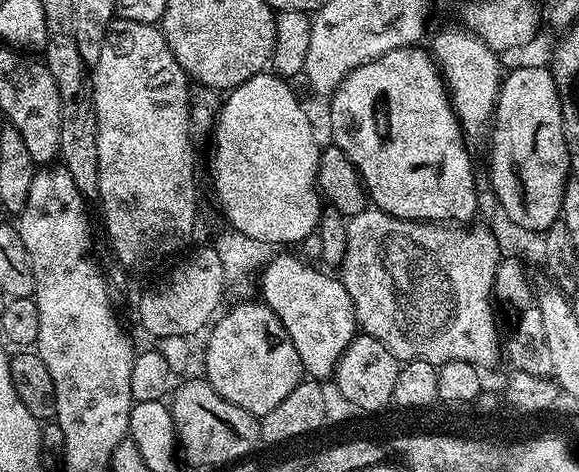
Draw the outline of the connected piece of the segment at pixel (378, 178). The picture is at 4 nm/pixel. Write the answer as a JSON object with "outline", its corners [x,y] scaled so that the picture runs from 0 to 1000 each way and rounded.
{"outline":[[[715,95],[675,106],[674,110],[667,110],[667,119],[639,127],[632,136],[611,144],[596,161],[591,169],[591,178],[584,178],[580,193],[570,201],[568,216],[573,218],[566,225],[566,258],[573,265],[572,299],[584,316],[589,316],[615,352],[615,360],[622,369],[622,377],[629,386],[629,396],[634,403],[634,417],[639,422],[641,434],[648,439],[648,443],[667,449],[675,462],[693,462],[694,466],[708,466],[710,470],[808,475],[813,472],[826,453],[820,398],[824,362],[820,358],[815,360],[815,335],[808,328],[807,305],[810,307],[810,303],[805,299],[805,286],[794,267],[794,256],[788,250],[774,186],[767,180],[767,163],[762,161],[753,138],[753,125],[746,121],[737,104],[725,104],[727,100],[724,95]]]}

